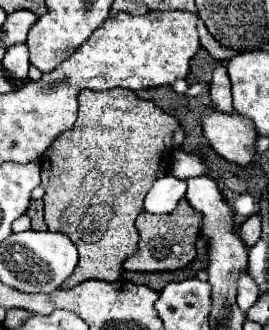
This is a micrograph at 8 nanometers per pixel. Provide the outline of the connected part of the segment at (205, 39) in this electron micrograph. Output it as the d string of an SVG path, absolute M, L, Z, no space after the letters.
M197 20L197 30L199 30L199 38L201 38L201 46L215 58L215 60L231 60L237 52L235 50L229 50L229 48L223 48L211 34L209 30L205 28L205 24L201 20Z

